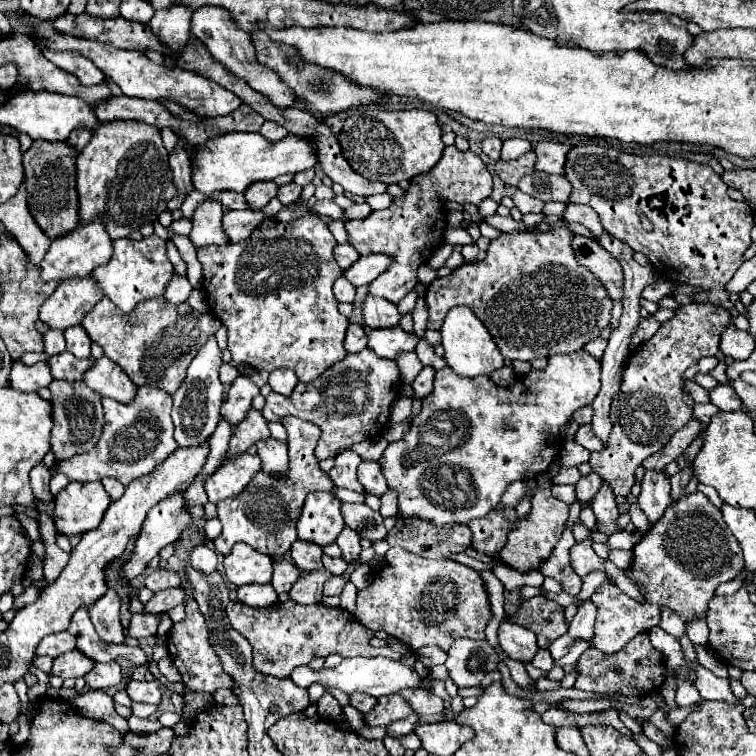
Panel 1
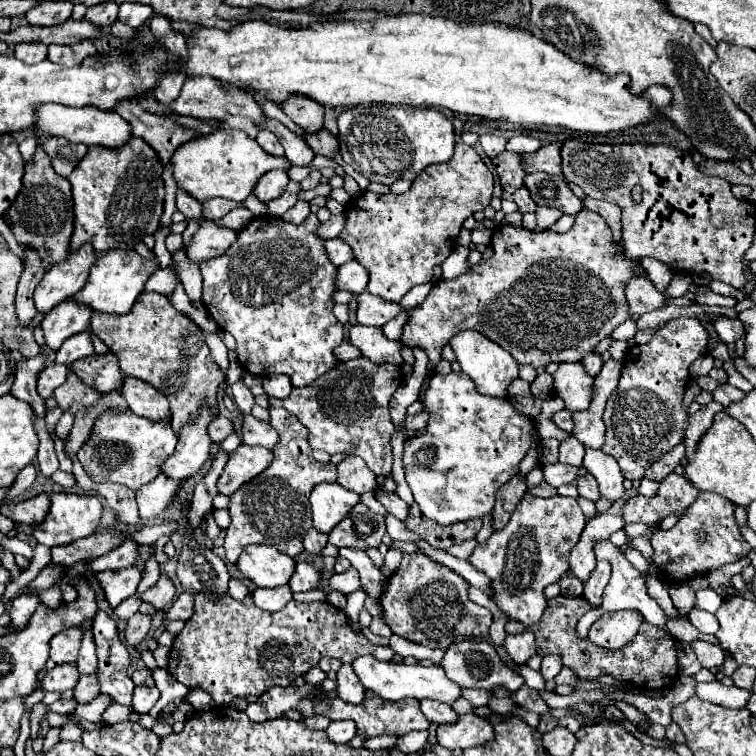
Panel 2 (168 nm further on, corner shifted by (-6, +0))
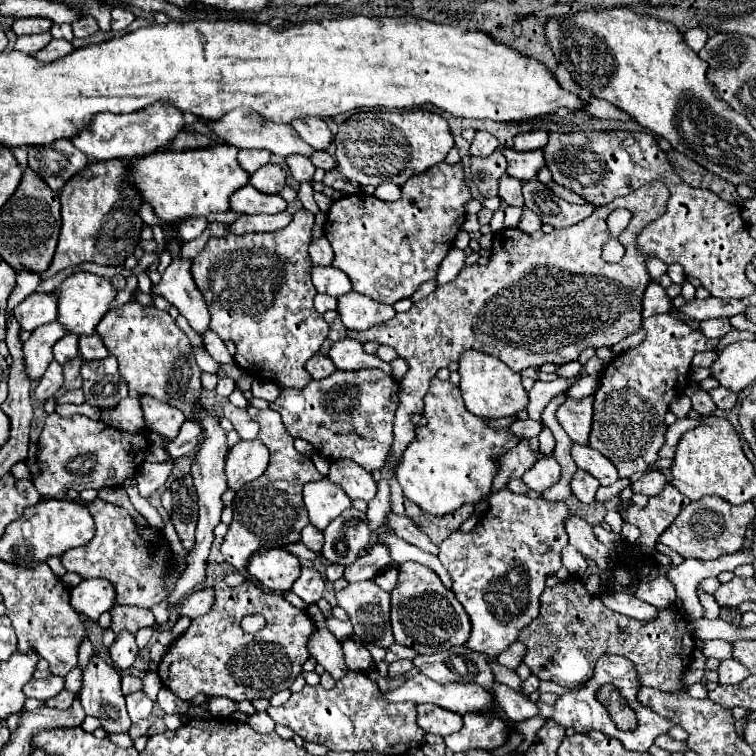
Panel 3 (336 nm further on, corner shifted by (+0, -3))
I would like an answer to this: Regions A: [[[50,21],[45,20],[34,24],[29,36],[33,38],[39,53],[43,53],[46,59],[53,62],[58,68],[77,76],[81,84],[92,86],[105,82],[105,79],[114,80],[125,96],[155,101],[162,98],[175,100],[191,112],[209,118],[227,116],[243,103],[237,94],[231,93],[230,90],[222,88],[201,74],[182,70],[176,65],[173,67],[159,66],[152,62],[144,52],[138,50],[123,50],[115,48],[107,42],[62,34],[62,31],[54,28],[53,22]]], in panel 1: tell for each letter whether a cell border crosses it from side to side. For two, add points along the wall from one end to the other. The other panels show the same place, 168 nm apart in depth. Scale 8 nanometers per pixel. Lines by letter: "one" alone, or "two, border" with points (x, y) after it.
A: two, border (43, 53), (46, 51), (76, 51), (87, 57), (106, 78)

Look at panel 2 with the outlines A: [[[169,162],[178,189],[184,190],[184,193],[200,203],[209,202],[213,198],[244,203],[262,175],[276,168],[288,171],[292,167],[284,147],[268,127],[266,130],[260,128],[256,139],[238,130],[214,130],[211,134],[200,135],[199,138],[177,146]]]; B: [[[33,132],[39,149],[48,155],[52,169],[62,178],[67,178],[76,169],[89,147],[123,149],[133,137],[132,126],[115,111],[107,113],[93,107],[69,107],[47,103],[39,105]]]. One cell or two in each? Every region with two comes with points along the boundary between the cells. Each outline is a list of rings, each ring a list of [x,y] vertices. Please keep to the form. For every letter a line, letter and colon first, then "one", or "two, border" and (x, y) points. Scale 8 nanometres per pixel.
A: two, border (256, 139), (255, 142), (265, 152), (276, 156), (285, 155)
B: two, border (36, 138), (48, 134), (62, 135), (70, 141), (81, 142), (88, 147)

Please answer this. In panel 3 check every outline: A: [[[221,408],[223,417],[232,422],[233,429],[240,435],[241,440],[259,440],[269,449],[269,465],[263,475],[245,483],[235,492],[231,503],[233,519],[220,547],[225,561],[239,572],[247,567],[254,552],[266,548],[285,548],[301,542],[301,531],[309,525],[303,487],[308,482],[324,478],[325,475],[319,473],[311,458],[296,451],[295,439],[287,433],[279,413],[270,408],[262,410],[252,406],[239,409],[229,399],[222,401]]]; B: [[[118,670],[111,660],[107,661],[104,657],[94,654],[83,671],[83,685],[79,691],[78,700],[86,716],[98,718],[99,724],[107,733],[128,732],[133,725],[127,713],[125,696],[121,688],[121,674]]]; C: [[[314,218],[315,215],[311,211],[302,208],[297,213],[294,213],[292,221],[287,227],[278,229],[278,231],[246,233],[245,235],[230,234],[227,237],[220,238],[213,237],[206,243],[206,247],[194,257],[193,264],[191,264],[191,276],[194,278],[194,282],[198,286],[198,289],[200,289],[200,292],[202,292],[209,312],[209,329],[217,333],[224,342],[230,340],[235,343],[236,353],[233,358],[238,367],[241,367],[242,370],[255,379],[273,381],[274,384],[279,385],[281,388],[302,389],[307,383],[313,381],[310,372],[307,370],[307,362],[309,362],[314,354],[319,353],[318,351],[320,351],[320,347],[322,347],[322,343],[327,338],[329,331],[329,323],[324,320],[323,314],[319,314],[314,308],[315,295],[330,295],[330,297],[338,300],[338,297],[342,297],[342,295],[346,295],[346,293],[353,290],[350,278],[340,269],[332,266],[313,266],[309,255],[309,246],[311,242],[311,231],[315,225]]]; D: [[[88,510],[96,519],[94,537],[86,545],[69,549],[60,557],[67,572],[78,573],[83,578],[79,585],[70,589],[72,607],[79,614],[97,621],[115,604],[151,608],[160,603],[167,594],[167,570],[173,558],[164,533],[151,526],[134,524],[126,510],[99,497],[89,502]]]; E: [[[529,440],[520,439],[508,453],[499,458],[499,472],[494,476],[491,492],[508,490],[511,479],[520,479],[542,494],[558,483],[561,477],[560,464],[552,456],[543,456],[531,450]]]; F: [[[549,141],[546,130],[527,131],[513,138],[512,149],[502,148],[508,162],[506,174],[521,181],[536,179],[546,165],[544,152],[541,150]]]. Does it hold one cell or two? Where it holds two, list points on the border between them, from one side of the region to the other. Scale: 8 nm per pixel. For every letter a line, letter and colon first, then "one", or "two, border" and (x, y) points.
A: two, border (247, 409), (247, 414), (259, 426), (259, 439)
B: one
C: two, border (313, 266), (310, 269), (310, 281), (317, 293)
D: two, border (83, 579), (100, 576), (108, 580), (114, 587), (115, 603)
E: two, border (543, 456), (531, 466), (521, 477)
F: two, border (512, 148), (519, 151), (540, 150)

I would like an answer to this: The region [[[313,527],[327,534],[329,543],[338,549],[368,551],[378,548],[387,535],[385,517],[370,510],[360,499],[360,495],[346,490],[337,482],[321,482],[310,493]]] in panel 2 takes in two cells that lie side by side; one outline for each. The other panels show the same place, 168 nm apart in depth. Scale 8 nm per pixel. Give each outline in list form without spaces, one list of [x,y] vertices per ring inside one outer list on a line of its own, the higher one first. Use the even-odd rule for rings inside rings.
[[[321,482],[310,493],[313,527],[329,534],[334,526],[348,517],[352,508],[360,503],[360,495],[346,490],[337,482]]]
[[[362,501],[356,504],[348,517],[329,532],[329,543],[338,549],[368,551],[378,548],[387,535],[385,517],[370,510]]]

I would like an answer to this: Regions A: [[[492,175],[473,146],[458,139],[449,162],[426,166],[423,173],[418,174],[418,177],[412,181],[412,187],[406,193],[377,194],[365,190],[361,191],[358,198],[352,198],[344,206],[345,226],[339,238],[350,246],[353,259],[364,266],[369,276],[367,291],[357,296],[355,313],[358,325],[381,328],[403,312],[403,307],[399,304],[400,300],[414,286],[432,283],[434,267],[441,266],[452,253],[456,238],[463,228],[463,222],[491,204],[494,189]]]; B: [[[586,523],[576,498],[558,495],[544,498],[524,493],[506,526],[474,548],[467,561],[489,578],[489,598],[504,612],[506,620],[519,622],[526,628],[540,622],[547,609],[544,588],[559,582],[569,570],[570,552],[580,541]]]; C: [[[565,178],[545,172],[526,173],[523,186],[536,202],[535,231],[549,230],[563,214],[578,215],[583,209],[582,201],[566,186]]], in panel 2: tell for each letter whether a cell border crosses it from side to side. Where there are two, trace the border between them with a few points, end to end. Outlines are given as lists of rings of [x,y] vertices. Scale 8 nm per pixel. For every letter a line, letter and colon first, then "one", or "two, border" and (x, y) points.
A: two, border (366, 291), (382, 297), (398, 303)
B: one
C: two, border (537, 207), (547, 205), (563, 213)

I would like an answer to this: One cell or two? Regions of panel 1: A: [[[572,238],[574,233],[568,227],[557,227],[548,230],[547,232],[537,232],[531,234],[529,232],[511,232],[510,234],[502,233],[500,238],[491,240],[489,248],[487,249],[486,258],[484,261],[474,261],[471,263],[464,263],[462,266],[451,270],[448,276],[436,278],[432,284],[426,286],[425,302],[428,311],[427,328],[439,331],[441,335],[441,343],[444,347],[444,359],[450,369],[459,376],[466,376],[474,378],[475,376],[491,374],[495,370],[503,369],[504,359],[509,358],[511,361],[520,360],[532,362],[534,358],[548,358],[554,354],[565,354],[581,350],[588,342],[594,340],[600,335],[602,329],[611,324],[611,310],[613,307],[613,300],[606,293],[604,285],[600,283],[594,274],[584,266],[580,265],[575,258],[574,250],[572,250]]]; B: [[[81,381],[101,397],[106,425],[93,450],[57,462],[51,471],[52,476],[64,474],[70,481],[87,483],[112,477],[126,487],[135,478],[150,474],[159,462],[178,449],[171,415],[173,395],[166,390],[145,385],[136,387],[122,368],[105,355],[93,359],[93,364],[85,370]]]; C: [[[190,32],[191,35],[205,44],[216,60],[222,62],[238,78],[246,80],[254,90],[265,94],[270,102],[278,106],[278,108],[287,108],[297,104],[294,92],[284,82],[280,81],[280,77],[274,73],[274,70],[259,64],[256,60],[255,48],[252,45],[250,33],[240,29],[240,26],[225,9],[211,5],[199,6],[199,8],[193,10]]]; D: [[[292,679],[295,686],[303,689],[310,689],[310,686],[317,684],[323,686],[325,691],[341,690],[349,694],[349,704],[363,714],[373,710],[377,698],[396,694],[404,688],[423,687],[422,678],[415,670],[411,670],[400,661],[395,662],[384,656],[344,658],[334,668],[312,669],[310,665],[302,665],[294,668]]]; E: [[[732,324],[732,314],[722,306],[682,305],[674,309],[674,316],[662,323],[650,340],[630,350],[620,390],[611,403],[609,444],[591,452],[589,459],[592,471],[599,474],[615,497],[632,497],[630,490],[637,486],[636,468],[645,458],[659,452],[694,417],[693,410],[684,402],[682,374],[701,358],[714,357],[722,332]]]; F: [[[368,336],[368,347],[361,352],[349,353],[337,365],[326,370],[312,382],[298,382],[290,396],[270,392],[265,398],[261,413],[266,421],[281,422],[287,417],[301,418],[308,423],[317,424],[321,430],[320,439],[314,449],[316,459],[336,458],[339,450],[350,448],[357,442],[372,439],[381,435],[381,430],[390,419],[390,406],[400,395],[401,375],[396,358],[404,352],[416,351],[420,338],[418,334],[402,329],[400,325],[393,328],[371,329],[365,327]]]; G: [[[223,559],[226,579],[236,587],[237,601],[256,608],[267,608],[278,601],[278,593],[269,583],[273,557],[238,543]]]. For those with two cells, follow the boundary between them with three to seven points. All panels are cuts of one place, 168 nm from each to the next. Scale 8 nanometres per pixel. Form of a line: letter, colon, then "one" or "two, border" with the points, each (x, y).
A: two, border (439, 330), (446, 314), (455, 305), (467, 305), (481, 321), (504, 358)
B: two, border (137, 387), (130, 401), (121, 402), (107, 396), (101, 397)
C: one
D: two, border (349, 695), (352, 692), (362, 692), (376, 699)
E: one
F: two, border (368, 347), (381, 357), (395, 359)
G: two, border (268, 583), (255, 582), (236, 587)

